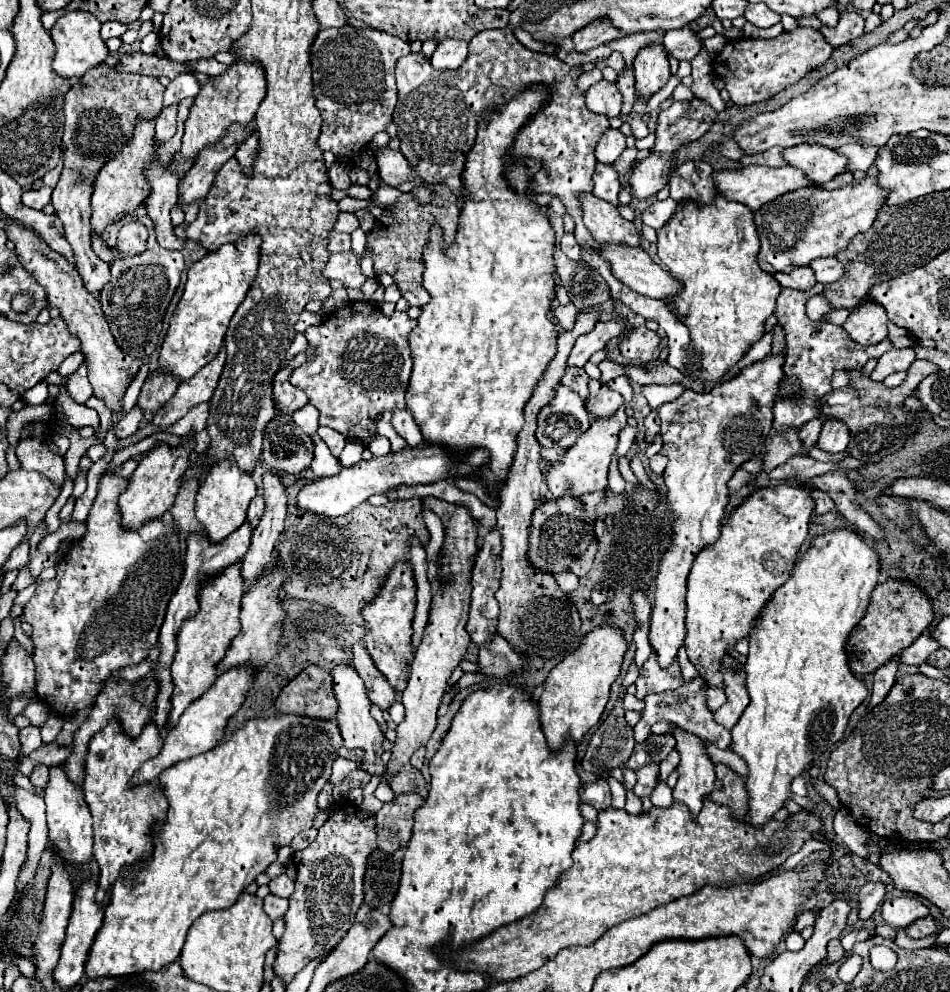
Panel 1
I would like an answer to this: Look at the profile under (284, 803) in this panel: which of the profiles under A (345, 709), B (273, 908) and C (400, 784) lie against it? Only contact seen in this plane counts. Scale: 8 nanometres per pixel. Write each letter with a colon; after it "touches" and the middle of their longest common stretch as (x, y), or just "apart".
A: touches (340, 732)
B: apart
C: apart

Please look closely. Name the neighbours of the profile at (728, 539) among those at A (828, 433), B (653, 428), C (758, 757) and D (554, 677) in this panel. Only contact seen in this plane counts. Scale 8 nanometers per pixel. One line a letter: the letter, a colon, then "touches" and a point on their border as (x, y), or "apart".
A: apart
B: apart
C: touches (776, 588)
D: apart

